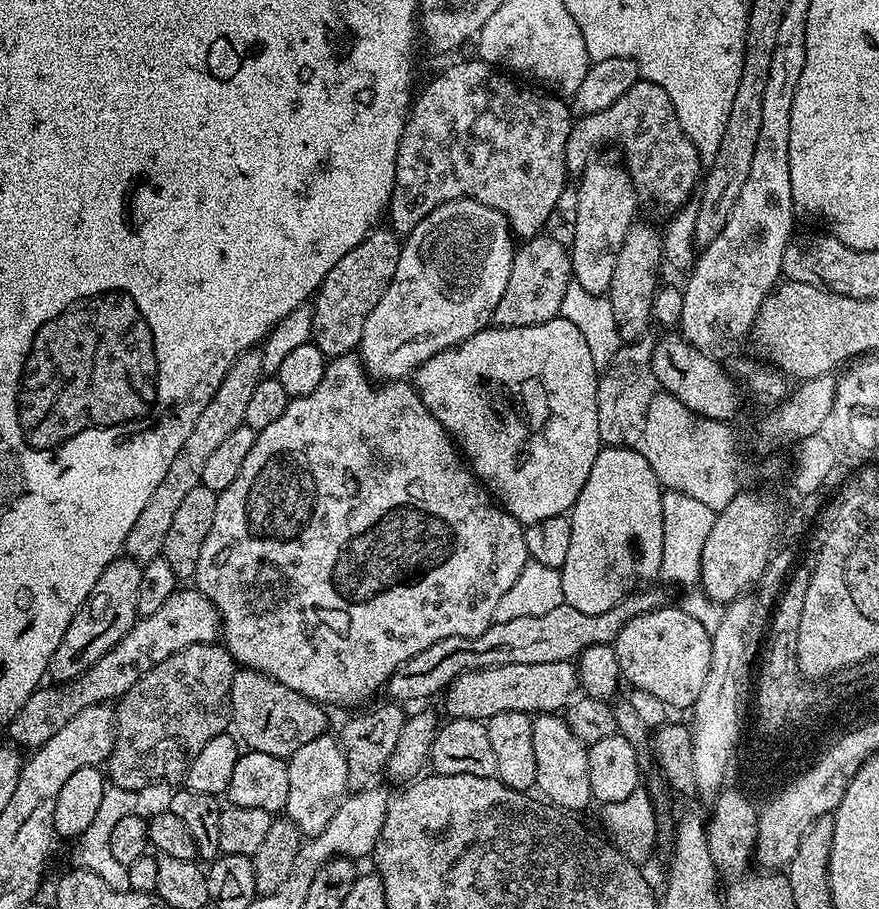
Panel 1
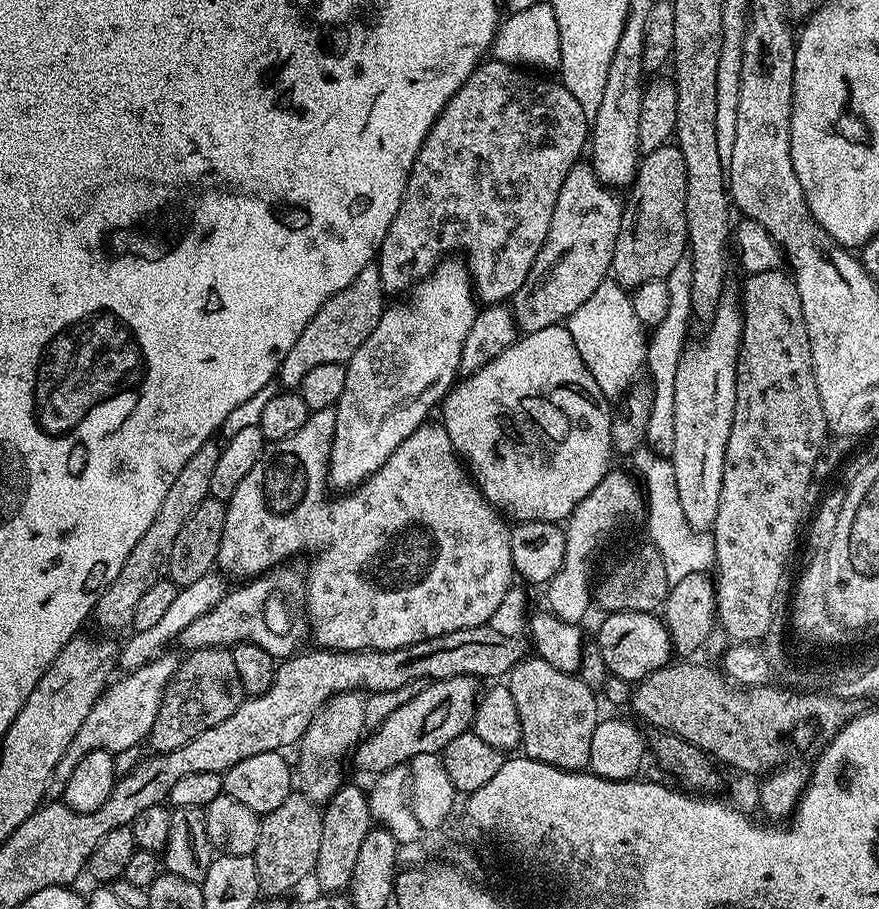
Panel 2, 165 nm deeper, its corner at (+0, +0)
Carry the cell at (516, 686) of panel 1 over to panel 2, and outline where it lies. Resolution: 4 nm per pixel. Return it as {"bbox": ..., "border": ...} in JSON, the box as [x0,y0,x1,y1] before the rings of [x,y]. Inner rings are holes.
{"bbox":[350,676,478,774],"border":[[[455,676],[425,683],[424,689],[414,694],[406,706],[398,706],[398,710],[394,710],[386,722],[371,729],[361,739],[351,753],[350,760],[356,763],[360,772],[379,774],[388,772],[418,754],[443,753],[444,747],[454,742],[458,734],[471,729],[478,699],[476,684],[478,680],[475,676]]]}

